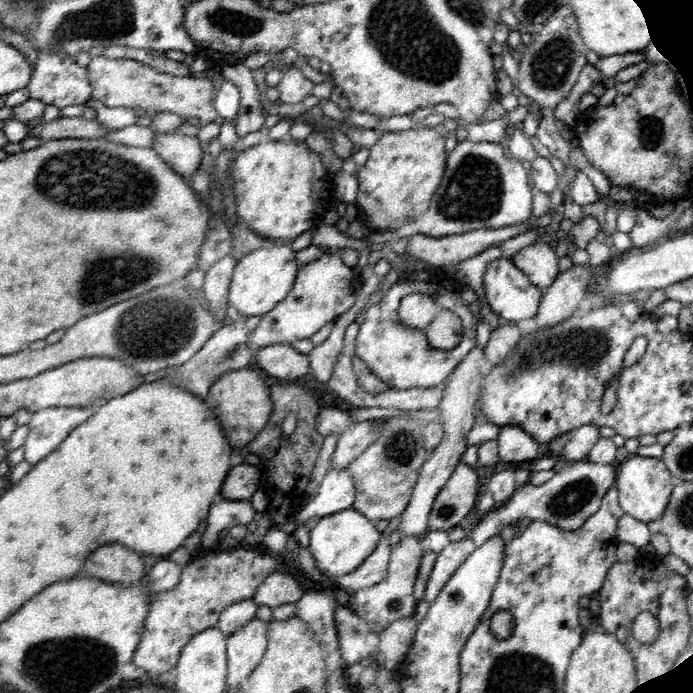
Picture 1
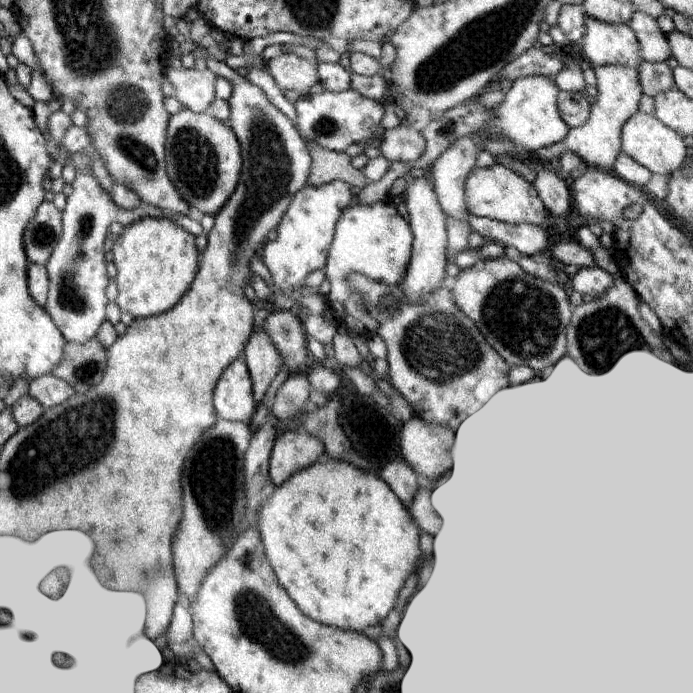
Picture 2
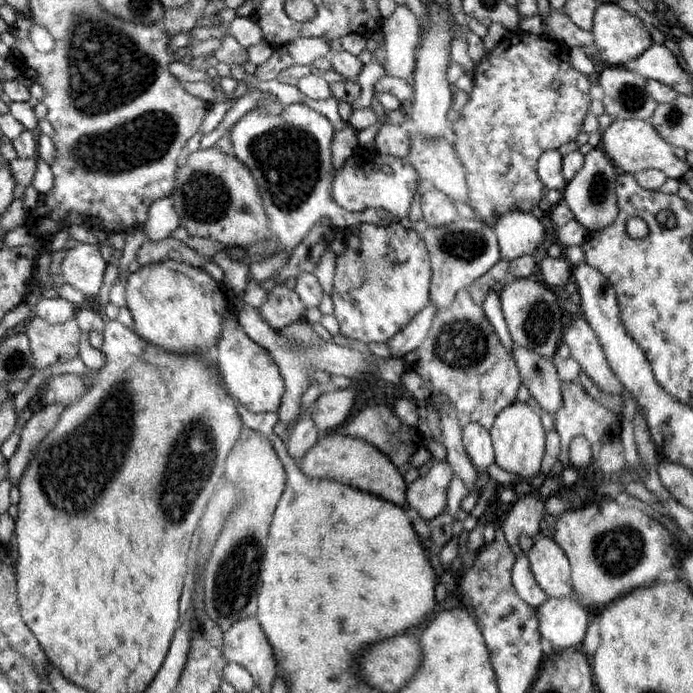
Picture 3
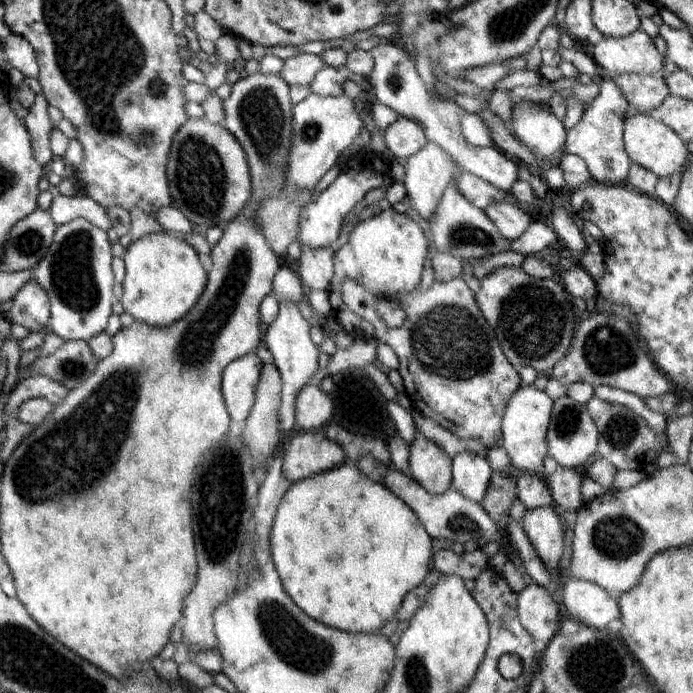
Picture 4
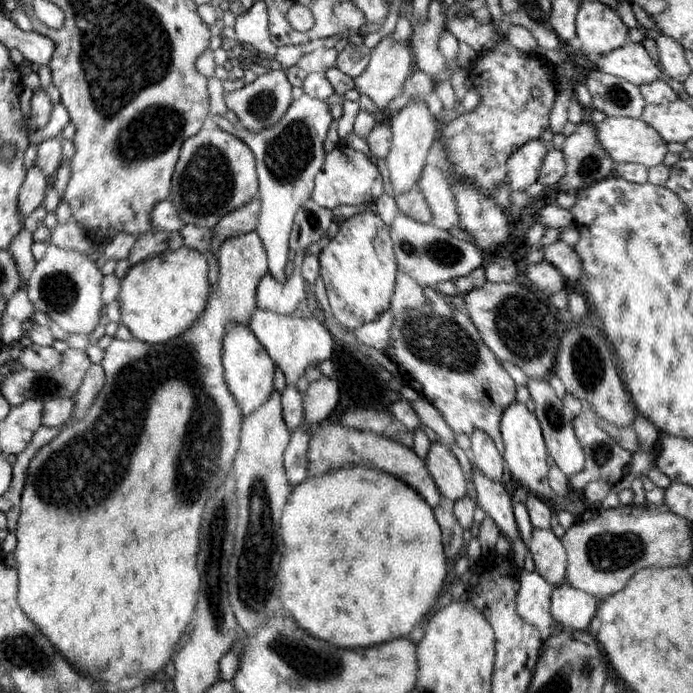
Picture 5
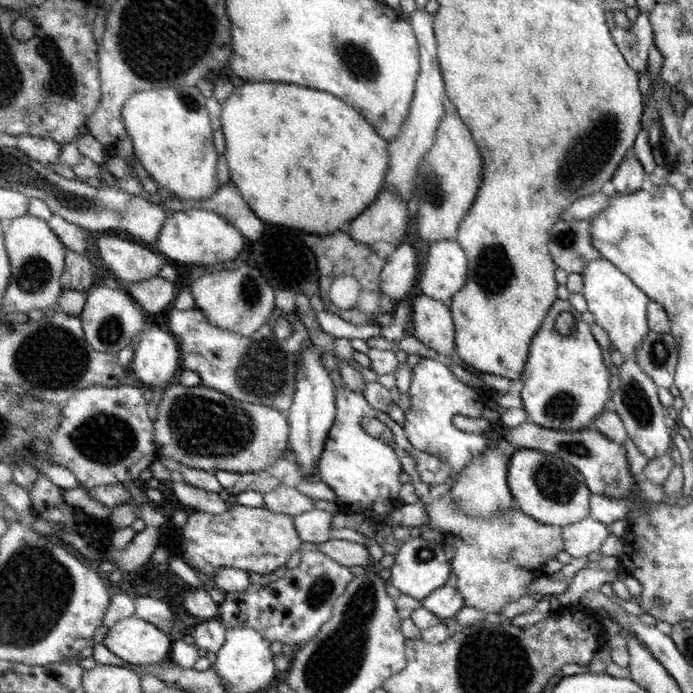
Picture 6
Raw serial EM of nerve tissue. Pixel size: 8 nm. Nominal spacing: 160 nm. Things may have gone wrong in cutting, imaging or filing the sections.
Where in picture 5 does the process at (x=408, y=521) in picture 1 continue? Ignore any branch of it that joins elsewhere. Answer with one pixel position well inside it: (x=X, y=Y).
(x=561, y=442)

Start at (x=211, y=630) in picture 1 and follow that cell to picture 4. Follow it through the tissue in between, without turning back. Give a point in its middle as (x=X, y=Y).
(x=588, y=603)

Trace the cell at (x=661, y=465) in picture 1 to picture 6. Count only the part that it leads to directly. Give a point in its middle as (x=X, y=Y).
(x=133, y=640)

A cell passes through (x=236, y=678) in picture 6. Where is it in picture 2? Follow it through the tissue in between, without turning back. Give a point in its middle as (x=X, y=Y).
(x=530, y=116)

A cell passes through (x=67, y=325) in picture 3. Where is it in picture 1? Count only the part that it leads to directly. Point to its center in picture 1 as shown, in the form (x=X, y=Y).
(x=125, y=84)

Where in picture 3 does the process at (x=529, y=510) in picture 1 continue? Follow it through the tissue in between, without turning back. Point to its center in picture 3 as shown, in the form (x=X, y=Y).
(x=590, y=194)

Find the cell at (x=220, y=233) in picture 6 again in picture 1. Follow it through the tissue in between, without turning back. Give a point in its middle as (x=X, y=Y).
(x=336, y=494)

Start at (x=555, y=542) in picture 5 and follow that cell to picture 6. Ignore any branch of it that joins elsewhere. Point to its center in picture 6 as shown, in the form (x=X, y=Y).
(x=129, y=262)

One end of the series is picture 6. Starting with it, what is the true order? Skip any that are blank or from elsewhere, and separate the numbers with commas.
6, 2, 4, 5, 3, 1

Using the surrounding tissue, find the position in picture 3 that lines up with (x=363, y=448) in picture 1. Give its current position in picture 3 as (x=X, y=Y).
(x=448, y=385)

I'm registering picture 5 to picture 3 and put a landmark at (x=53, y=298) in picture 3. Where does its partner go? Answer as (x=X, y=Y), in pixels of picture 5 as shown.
(x=50, y=326)

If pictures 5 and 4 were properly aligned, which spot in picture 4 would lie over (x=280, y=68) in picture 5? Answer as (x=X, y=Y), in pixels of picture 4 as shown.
(x=278, y=70)

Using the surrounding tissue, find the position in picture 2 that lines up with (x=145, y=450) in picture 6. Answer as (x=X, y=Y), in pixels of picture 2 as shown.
(x=571, y=316)

